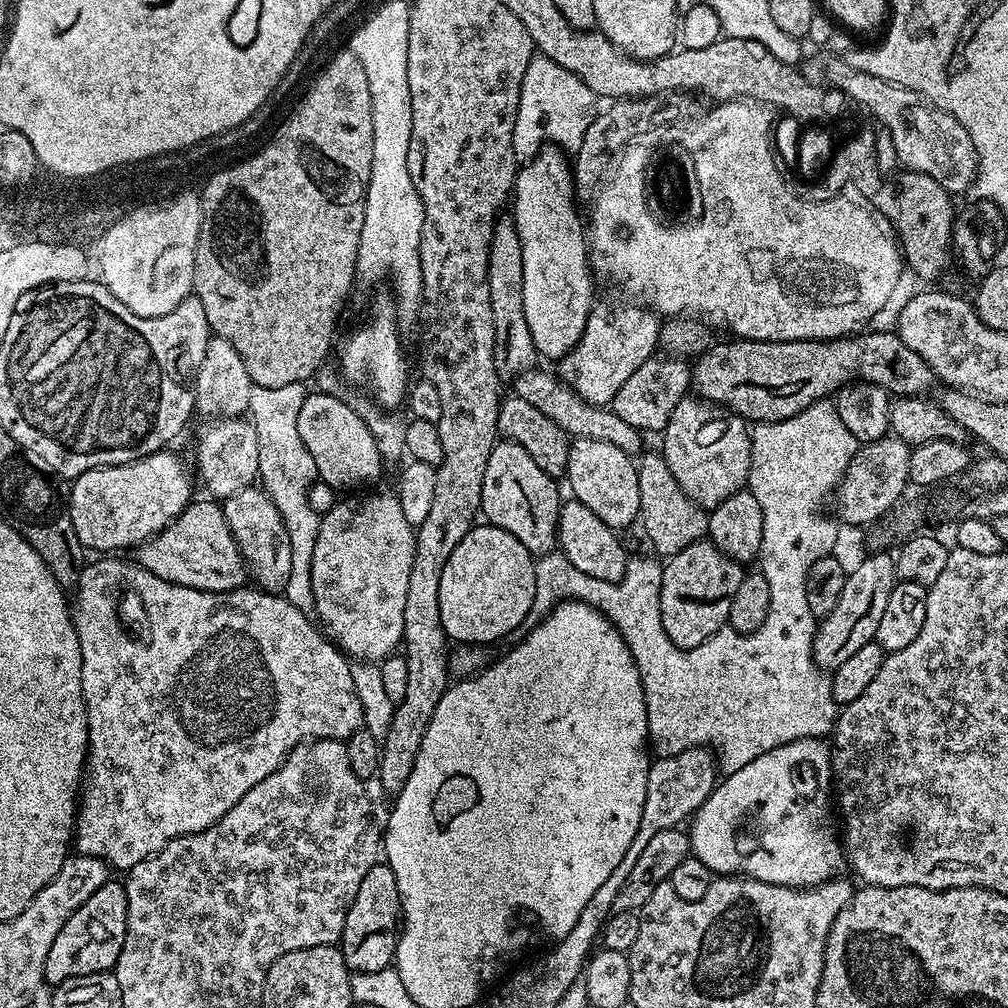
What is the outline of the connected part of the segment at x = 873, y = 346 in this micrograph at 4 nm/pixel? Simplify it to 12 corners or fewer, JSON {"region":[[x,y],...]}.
{"region":[[895,331],[716,342],[691,387],[748,422],[785,420],[856,381],[928,394]]}

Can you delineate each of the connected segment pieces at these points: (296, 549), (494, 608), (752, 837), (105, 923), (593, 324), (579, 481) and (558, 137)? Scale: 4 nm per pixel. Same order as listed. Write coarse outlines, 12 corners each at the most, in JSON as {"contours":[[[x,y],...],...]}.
{"contours":[[[252,384],[261,487],[290,539],[286,600],[314,610],[320,516],[298,435],[307,387]],[[498,526],[438,586],[449,641],[492,646],[532,616],[532,553]],[[778,746],[712,789],[694,856],[811,890],[846,868],[832,749]],[[109,878],[58,930],[44,979],[116,967],[128,929]],[[593,303],[560,379],[611,405],[657,355],[661,317]],[[572,440],[571,495],[617,530],[637,523],[638,464],[629,453]],[[533,55],[514,143],[525,161],[549,142],[579,148],[598,97]]]}

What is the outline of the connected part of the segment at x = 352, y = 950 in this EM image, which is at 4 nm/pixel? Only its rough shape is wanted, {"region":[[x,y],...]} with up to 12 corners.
{"region":[[366,870],[338,947],[349,972],[393,967],[398,878]]}

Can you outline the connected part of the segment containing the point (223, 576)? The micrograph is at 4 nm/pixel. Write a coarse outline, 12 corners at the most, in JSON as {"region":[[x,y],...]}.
{"region":[[193,499],[134,552],[166,582],[245,587],[248,566],[215,499]]}

